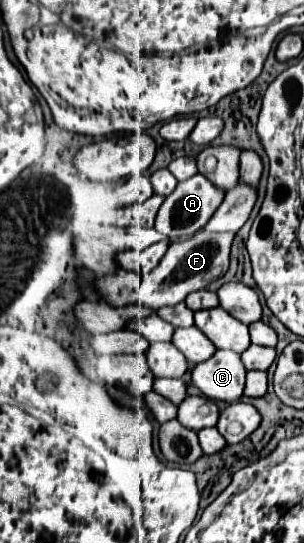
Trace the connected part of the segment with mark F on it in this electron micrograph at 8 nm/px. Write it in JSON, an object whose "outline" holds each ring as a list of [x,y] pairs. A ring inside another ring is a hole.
{"outline":[[[203,229],[203,231],[187,237],[185,241],[171,243],[165,257],[161,259],[161,263],[149,275],[137,275],[133,271],[117,269],[117,273],[113,273],[109,277],[97,277],[95,287],[103,295],[103,299],[115,307],[133,305],[133,303],[141,303],[149,309],[177,305],[189,293],[205,289],[211,281],[223,277],[227,273],[233,239],[235,239],[235,233],[231,233],[231,231],[213,233],[213,231]]]}

